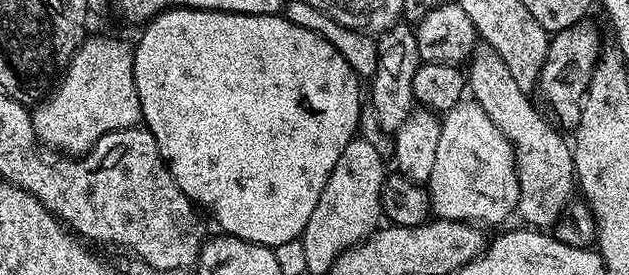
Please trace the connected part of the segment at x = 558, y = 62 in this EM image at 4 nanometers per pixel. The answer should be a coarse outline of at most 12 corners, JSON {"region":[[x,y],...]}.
{"region":[[589,20],[553,34],[537,82],[577,126],[604,42]]}

